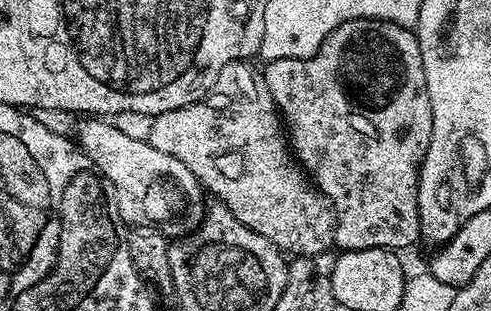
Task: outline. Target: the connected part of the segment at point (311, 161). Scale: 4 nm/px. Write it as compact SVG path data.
M352 19L349 22L342 23L340 27L334 28L332 32L324 40L318 48L316 54L308 58L296 59L274 59L265 61L262 66L264 75L264 83L266 88L270 88L270 96L274 96L274 104L276 109L282 115L282 121L286 127L286 133L292 148L292 153L296 155L297 162L304 167L309 178L316 183L316 187L320 189L328 199L332 201L332 207L336 213L336 240L335 245L341 251L345 250L369 250L370 248L378 248L379 250L390 250L393 252L404 252L407 246L412 246L418 242L420 238L420 221L418 220L418 184L420 183L420 169L424 163L426 156L426 148L430 148L430 136L432 135L432 109L430 108L430 92L426 92L426 72L422 68L422 52L420 51L420 41L416 39L415 33L407 26L399 26L398 23L384 22L382 19Z

